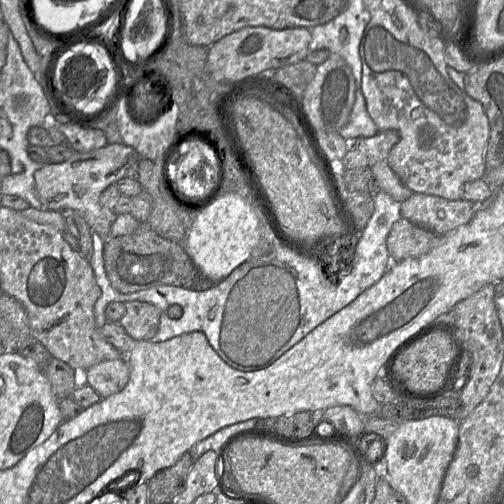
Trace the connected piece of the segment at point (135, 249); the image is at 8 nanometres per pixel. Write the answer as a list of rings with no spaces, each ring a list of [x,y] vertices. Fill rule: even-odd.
[[[142,223],[131,235],[111,237],[104,245],[104,267],[111,286],[123,294],[130,294],[158,285],[172,285],[192,291],[205,291],[215,283],[201,273],[181,244],[163,238],[153,231],[149,223]]]

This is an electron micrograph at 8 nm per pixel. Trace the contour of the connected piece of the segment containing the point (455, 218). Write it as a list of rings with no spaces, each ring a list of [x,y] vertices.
[[[413,193],[401,203],[402,218],[436,235],[469,223],[477,210],[478,205],[469,200],[447,200],[423,193]]]

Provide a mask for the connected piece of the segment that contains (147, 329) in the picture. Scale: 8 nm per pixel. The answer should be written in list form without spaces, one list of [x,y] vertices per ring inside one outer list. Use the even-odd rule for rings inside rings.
[[[143,301],[125,303],[126,312],[119,324],[136,341],[150,341],[158,331],[160,310],[153,304]]]

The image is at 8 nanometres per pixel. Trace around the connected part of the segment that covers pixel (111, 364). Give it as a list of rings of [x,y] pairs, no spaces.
[[[126,358],[101,361],[86,370],[86,382],[102,398],[125,388],[129,381],[129,366]]]

